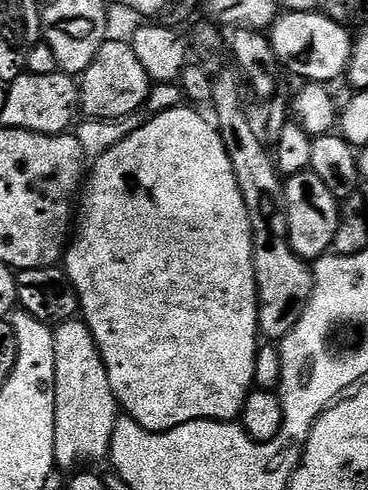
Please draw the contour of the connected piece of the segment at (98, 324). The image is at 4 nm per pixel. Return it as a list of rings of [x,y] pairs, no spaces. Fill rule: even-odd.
[[[181,104],[172,110],[153,113],[134,133],[114,144],[110,152],[95,159],[93,166],[96,167],[93,170],[91,167],[82,190],[82,201],[78,206],[78,225],[62,258],[62,269],[80,297],[82,321],[90,328],[106,364],[116,405],[142,428],[156,434],[173,430],[187,422],[231,422],[239,419],[246,400],[254,389],[254,360],[258,349],[256,338],[261,337],[252,251],[252,217],[248,214],[244,194],[238,188],[230,156],[226,156],[226,144],[222,144],[220,131],[196,110],[199,109]]]

